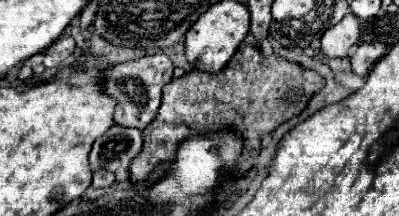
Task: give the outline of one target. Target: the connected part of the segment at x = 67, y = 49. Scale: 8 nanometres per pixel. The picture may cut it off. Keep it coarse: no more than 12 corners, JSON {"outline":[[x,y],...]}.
{"outline":[[68,35],[48,47],[44,67],[60,67],[76,49],[76,41]]}

